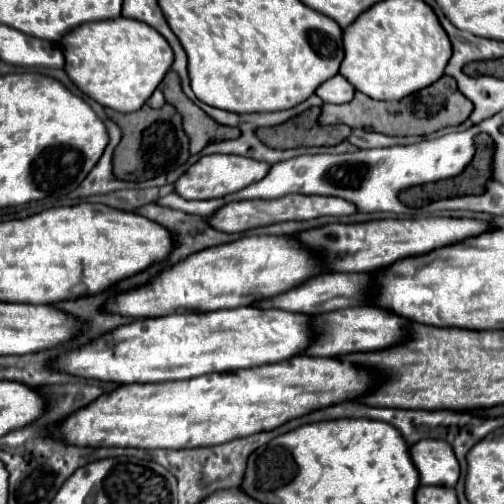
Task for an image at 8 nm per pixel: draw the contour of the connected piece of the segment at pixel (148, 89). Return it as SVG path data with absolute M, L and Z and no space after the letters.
M127 17L75 27L61 39L61 47L65 51L65 71L79 91L121 113L141 109L173 63L169 43L155 29Z

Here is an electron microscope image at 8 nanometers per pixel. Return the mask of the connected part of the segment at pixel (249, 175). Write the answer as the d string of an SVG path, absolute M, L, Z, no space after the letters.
M205 155L195 165L191 165L189 173L185 173L177 183L175 191L185 199L215 199L225 197L229 193L241 191L243 187L261 181L269 173L271 165L265 161L255 161L239 155Z

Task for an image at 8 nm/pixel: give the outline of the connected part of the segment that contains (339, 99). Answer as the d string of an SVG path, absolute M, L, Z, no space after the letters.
M335 75L317 89L317 95L325 103L349 103L355 97L355 87L343 75Z

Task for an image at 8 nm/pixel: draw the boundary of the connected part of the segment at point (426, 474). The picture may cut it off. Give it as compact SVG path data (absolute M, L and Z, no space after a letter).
M421 439L421 443L411 447L411 457L419 469L421 485L455 487L461 469L449 443L441 439Z

